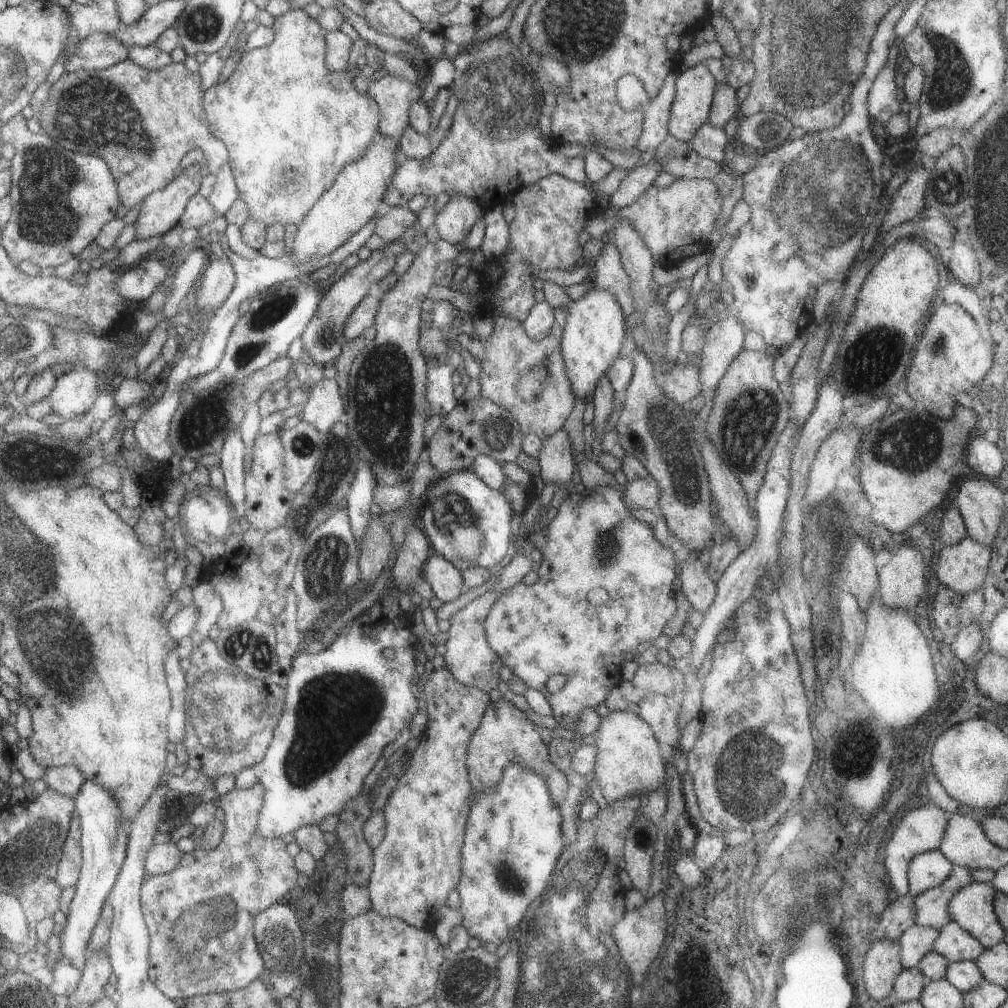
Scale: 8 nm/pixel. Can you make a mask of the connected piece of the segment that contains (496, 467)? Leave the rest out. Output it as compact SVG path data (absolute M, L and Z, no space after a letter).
M477 456L469 470L447 474L425 490L417 522L437 556L443 556L461 572L473 566L489 570L503 560L511 536L509 522L513 518L511 502L503 494L505 482L507 476L497 460Z

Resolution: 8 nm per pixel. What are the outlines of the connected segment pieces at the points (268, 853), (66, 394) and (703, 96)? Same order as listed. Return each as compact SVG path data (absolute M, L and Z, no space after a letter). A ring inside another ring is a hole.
M255 782L247 790L233 788L231 792L219 796L217 808L223 810L225 816L223 838L219 840L219 844L209 852L197 846L193 852L183 854L179 864L171 872L151 876L141 884L139 904L141 904L143 920L149 930L147 978L169 1000L175 998L187 1000L207 992L215 994L215 990L217 994L241 990L249 982L261 978L261 972L265 970L263 958L251 934L251 922L255 914L267 910L277 902L287 900L287 896L297 888L295 880L299 872L295 870L293 856L287 854L285 850L287 844L283 844L281 838L263 838L257 830L257 814L259 808L263 806L263 792L265 788L259 782ZM189 960L193 960L195 966L185 966L185 962Z
M73 368L67 374L57 374L55 386L47 396L47 402L59 418L71 420L79 414L85 414L97 396L99 390L95 372L87 368Z
M703 64L677 74L675 100L669 110L669 136L689 142L693 134L707 122L715 94L715 78Z

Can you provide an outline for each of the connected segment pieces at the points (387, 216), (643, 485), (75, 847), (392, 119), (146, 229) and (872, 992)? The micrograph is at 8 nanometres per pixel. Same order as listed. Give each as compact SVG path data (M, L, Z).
M401 206L401 208L389 208L381 218L377 218L377 226L375 226L375 232L385 244L391 244L395 240L401 238L401 234L411 226L415 224L419 218L419 214L411 212L407 206Z
M651 476L625 484L621 494L629 510L655 510L659 500L659 488Z
M73 812L73 818L71 818L69 830L67 830L67 838L65 838L63 850L61 850L61 860L57 864L57 874L55 874L55 884L63 890L73 888L79 878L79 870L81 870L79 838L81 838L81 826L79 826L77 814Z
M385 74L375 82L369 82L367 96L379 108L377 136L391 138L399 144L399 138L409 124L409 106L421 98L419 86L405 82L397 76Z
M191 164L191 166L183 168L181 174L177 178L173 178L173 182L169 182L167 186L163 186L157 192L151 192L141 204L137 204L139 216L137 216L135 224L133 224L135 226L135 240L153 238L157 234L165 234L165 232L173 230L173 226L179 224L179 218L185 212L185 204L189 202L189 198L193 198L199 192L201 182L203 182L201 166L199 164Z
M879 940L875 942L863 958L861 964L861 980L871 1000L885 1006L891 1002L891 992L895 978L903 972L901 966L901 948L899 942L893 940Z

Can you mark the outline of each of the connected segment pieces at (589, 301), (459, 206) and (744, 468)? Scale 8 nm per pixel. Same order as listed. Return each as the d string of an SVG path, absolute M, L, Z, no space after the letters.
M591 290L581 300L571 302L571 306L567 308L567 318L561 336L561 356L575 400L587 400L593 396L601 376L605 376L611 364L619 358L625 332L627 322L613 294Z
M451 196L445 202L439 202L441 208L435 212L435 228L445 244L463 246L473 226L483 218L483 210L479 204L469 200L467 196Z
M741 350L719 378L713 392L713 408L705 422L713 448L719 452L721 462L739 480L749 502L755 500L777 436L787 426L791 414L789 402L773 378L773 354Z

